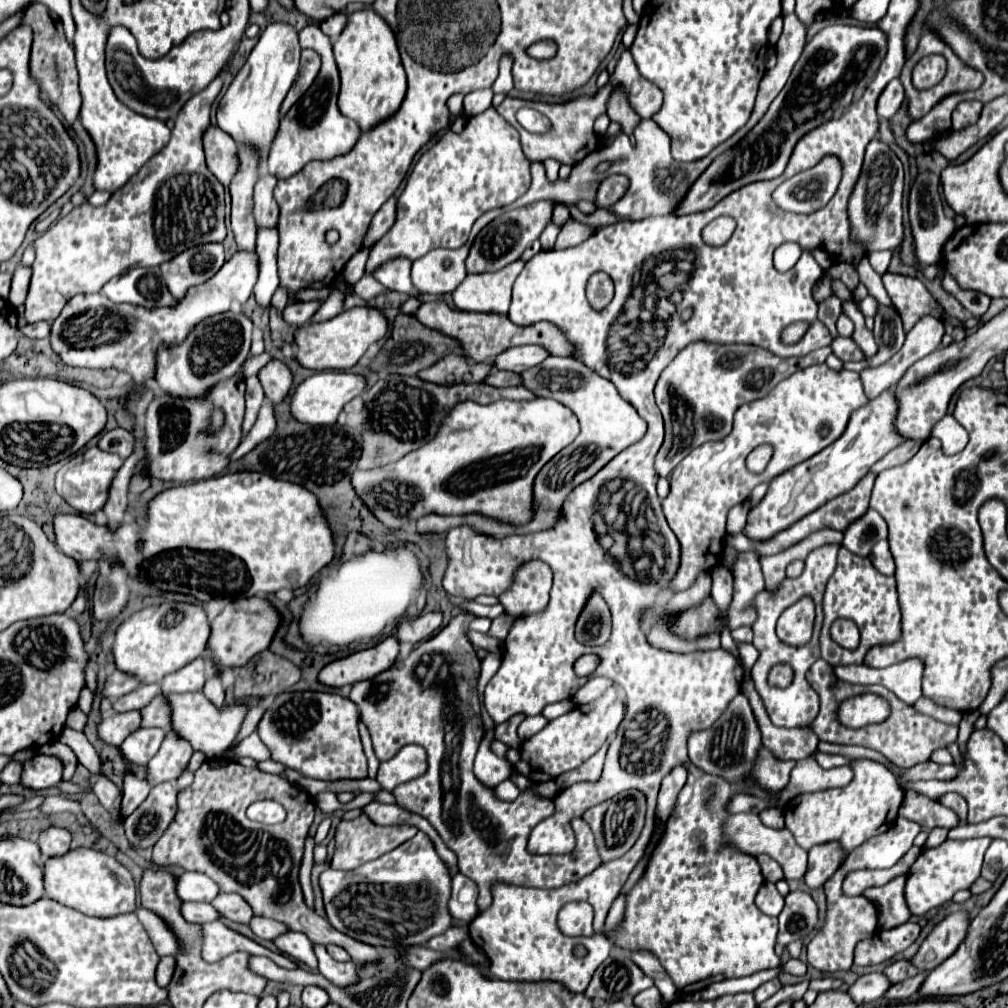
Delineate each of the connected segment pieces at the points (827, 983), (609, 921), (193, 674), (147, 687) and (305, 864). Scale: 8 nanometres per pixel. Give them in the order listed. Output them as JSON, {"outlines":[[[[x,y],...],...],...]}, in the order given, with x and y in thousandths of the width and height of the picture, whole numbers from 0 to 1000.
{"outlines":[[[[812,970],[812,972],[806,972],[804,974],[804,980],[810,982],[810,984],[819,984],[819,982],[829,982],[833,980],[835,974],[833,972],[827,972],[827,970]]],[[[615,888],[607,898],[607,903],[605,903],[605,907],[603,907],[601,911],[601,921],[605,924],[609,923],[619,911],[621,897],[621,888]]],[[[194,653],[192,657],[185,659],[181,665],[165,671],[161,675],[161,687],[163,688],[196,687],[200,685],[202,677],[204,677],[204,657],[200,653]]],[[[143,679],[135,683],[131,688],[125,688],[113,696],[115,706],[127,706],[127,704],[141,704],[155,688],[159,687],[159,679]]],[[[306,828],[302,838],[302,848],[297,863],[297,875],[301,884],[302,893],[308,901],[312,901],[312,887],[309,879],[309,863],[312,857],[311,842],[313,836],[312,831]]]]}

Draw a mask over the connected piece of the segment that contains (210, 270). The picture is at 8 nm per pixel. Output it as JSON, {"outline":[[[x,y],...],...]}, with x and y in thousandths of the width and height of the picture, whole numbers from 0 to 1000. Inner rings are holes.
{"outline":[[[218,240],[190,244],[171,258],[159,262],[161,276],[171,294],[179,296],[185,284],[194,284],[210,276],[222,262],[222,244]]]}

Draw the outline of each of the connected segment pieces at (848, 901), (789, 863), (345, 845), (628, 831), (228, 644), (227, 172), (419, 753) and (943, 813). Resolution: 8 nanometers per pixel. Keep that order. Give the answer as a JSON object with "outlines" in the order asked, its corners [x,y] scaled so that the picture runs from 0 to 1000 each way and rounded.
{"outlines":[[[[830,863],[816,878],[818,887],[821,889],[821,913],[815,919],[815,923],[802,937],[802,954],[817,966],[841,962],[845,958],[847,938],[853,933],[865,931],[869,927],[869,919],[871,919],[871,907],[863,893],[859,893],[857,889],[841,891],[835,887],[837,869],[839,869],[837,863]]],[[[742,806],[742,808],[726,808],[718,813],[718,819],[716,819],[716,829],[718,829],[718,835],[724,837],[726,841],[738,845],[738,847],[744,847],[744,849],[752,849],[752,847],[764,847],[778,863],[778,871],[780,873],[794,873],[800,865],[800,843],[796,843],[786,825],[782,821],[776,821],[776,823],[770,823],[770,821],[762,821],[754,815],[752,808],[748,806]]],[[[359,808],[353,815],[345,815],[345,813],[339,813],[333,821],[333,845],[329,849],[329,855],[327,859],[331,863],[351,863],[367,853],[373,853],[377,851],[379,847],[391,843],[393,839],[397,839],[399,835],[407,833],[411,827],[415,825],[413,819],[407,819],[407,817],[399,817],[399,819],[373,819],[369,817],[369,813]]],[[[629,784],[621,792],[607,792],[599,798],[593,798],[579,806],[579,813],[585,817],[587,827],[591,831],[591,841],[597,851],[597,855],[605,855],[611,851],[617,851],[633,833],[637,819],[639,819],[639,808],[641,808],[641,790],[635,784]]],[[[248,591],[228,595],[228,599],[210,617],[210,629],[206,635],[206,641],[210,645],[210,657],[218,665],[226,661],[242,661],[252,649],[258,649],[268,641],[278,617],[278,607],[264,593]]],[[[208,125],[202,133],[202,151],[206,169],[218,179],[222,187],[226,187],[238,167],[236,143],[224,131]]],[[[403,738],[393,746],[393,750],[377,758],[373,774],[379,780],[379,784],[389,786],[395,778],[413,774],[419,768],[423,768],[423,764],[423,744],[413,738]]],[[[899,784],[899,792],[897,792],[891,808],[911,815],[915,819],[915,823],[925,823],[929,819],[942,823],[952,817],[952,812],[946,804],[923,794],[917,788],[911,788],[909,784]]]]}

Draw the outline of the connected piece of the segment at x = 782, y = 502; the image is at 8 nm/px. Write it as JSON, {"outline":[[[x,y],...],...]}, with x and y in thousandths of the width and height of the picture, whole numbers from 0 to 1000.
{"outline":[[[877,387],[871,395],[861,399],[855,407],[847,409],[843,413],[843,419],[837,427],[837,431],[823,440],[819,446],[812,448],[808,454],[802,454],[796,458],[796,462],[788,462],[788,466],[782,466],[774,470],[762,484],[756,498],[744,506],[742,520],[738,524],[740,532],[750,536],[760,536],[768,532],[774,526],[780,526],[800,510],[808,508],[821,496],[841,488],[857,470],[863,468],[863,464],[883,446],[899,438],[887,419],[891,413],[891,395],[887,393],[887,387]]]}

